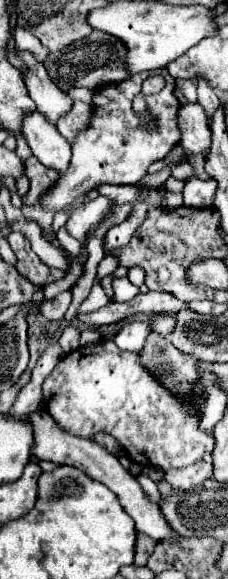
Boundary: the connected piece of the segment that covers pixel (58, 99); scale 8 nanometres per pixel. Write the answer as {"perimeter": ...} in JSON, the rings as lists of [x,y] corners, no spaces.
{"perimeter":[[[20,51],[18,55],[24,65],[26,65],[26,73],[24,73],[24,83],[28,89],[30,99],[36,103],[36,109],[40,113],[46,115],[46,119],[50,123],[56,123],[64,113],[70,111],[72,101],[68,99],[68,95],[64,95],[48,77],[44,65],[40,65],[36,61],[36,57],[32,57],[32,53],[24,53]]]}

